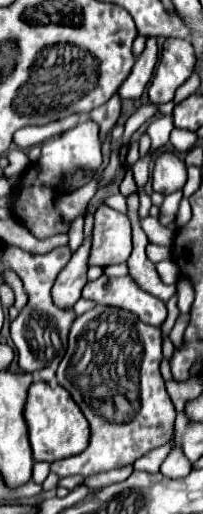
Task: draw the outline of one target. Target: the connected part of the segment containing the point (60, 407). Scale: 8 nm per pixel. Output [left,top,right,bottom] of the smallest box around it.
[25,381,89,461]

